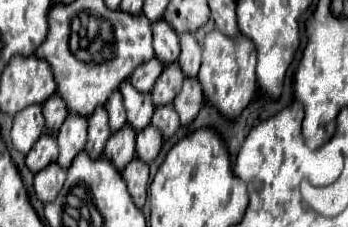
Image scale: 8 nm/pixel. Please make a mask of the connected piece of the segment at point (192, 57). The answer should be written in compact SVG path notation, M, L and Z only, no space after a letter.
M180 34L180 46L182 46L182 52L178 58L180 68L186 78L196 78L202 64L202 48L192 34Z

